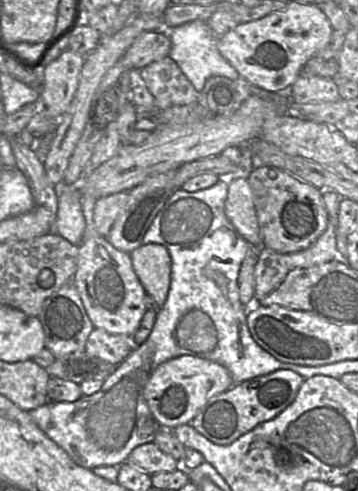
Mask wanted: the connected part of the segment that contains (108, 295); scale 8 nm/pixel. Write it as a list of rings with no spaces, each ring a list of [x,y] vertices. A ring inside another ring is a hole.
[[[87,193],[81,197],[86,230],[79,245],[77,270],[73,280],[94,328],[133,337],[147,311],[146,291],[134,271],[130,254],[116,249],[97,231],[93,222],[97,200]]]

